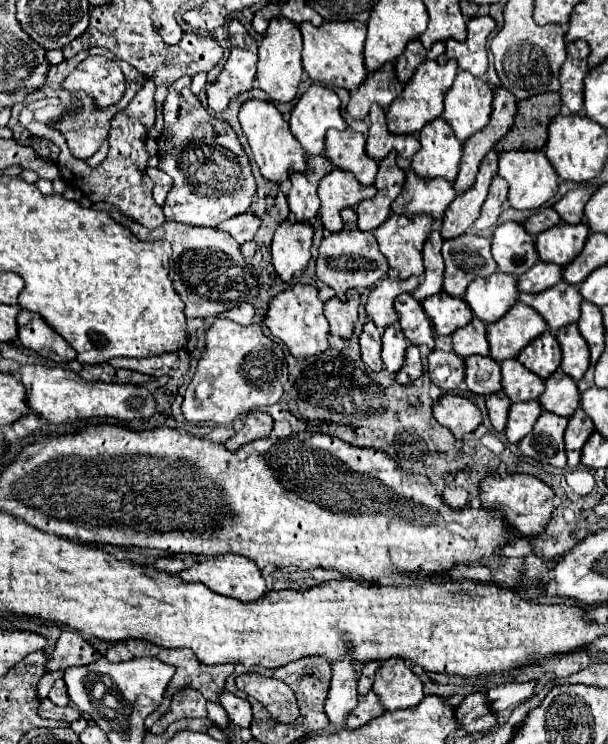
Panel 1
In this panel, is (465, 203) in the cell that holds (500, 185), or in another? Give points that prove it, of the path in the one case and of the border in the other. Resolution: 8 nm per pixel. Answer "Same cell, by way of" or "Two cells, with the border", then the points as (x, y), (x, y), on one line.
Two cells, with the border (472, 230), (476, 220), (480, 217), (492, 178), (497, 175)

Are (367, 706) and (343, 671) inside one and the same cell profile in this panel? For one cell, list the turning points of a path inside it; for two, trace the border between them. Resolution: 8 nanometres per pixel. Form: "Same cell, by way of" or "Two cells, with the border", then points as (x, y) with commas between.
Two cells, with the border (345, 727), (347, 717), (350, 716), (350, 714), (354, 712), (354, 710), (357, 708), (359, 696)

